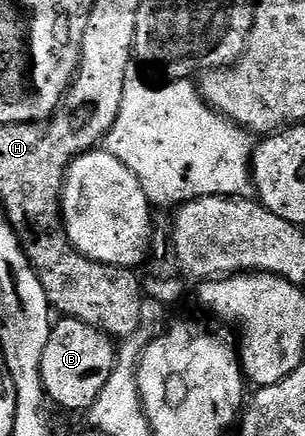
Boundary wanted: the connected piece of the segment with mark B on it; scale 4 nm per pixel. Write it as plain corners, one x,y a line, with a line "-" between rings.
57,318
52,324
41,363
42,385
47,398
68,411
87,412
114,373
117,350
112,336
77,319

